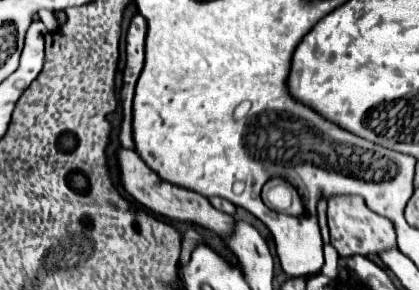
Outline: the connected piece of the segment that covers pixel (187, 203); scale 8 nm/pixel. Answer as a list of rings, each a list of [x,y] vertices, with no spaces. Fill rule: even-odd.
[[[120,147],[118,153],[116,153],[116,161],[118,161],[118,169],[120,169],[120,183],[124,187],[124,191],[128,195],[132,195],[140,205],[144,205],[146,209],[158,213],[158,215],[164,215],[168,219],[174,219],[174,221],[186,221],[186,223],[194,223],[194,225],[200,225],[220,237],[226,237],[234,231],[236,227],[236,219],[234,215],[224,215],[222,211],[216,211],[210,201],[194,191],[188,191],[188,189],[182,189],[182,187],[176,187],[172,183],[166,183],[166,181],[160,181],[160,177],[150,169],[146,167],[146,163],[130,149],[126,147]]]

